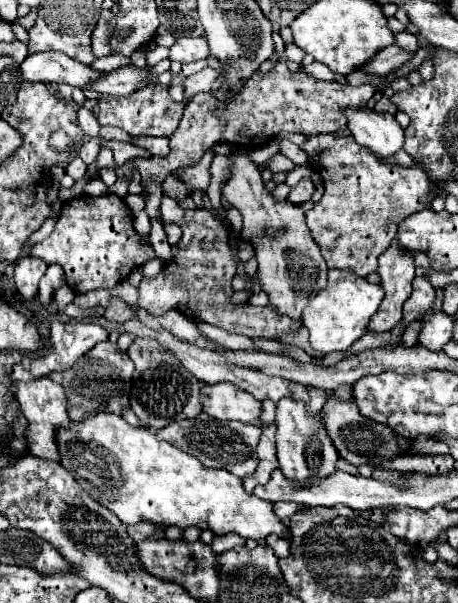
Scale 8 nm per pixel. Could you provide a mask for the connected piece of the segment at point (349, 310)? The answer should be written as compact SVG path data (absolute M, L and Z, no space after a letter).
M329 270L327 288L321 290L313 302L305 308L303 326L309 330L311 346L323 354L343 352L357 338L367 332L371 316L377 312L383 298L379 284L369 284L365 278L359 278L353 270Z

